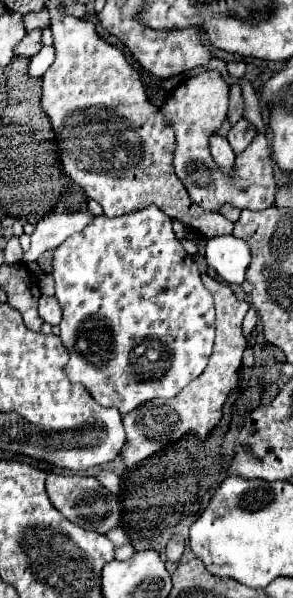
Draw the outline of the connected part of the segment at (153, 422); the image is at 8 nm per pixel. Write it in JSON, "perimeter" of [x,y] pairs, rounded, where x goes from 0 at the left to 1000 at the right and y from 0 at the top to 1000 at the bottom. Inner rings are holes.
{"perimeter":[[[693,458],[686,465],[693,465],[700,482],[727,492],[734,518],[741,518],[741,562],[734,562],[734,579],[727,579],[713,609],[645,645],[631,645],[611,656],[611,662],[584,669],[543,666],[543,669],[495,672],[420,696],[433,736],[413,749],[413,766],[427,779],[468,779],[495,766],[543,756],[577,739],[597,739],[631,726],[666,726],[679,732],[700,732],[734,716],[734,709],[754,702],[761,672],[775,669],[775,659],[809,645],[809,622],[823,615],[823,595],[829,595],[829,585],[843,582],[843,569],[823,555],[823,538],[829,538],[836,522],[850,518],[850,508],[809,502],[802,488],[775,475],[741,472],[713,465],[706,458]]]}

